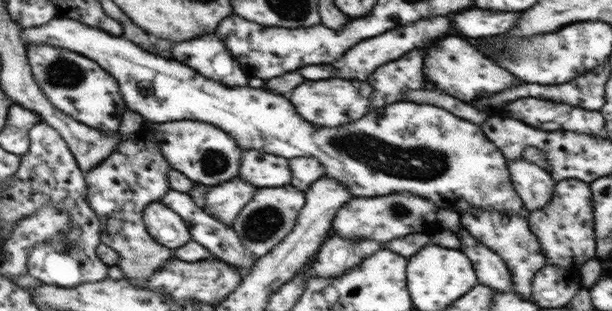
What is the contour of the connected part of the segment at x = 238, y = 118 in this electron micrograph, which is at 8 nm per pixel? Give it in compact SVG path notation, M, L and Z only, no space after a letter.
M55 17L41 27L23 29L23 39L27 45L63 47L92 59L118 81L126 108L139 113L149 123L162 124L184 119L209 122L230 133L244 150L263 150L288 160L294 157L315 157L325 165L325 175L333 178L333 181L339 180L343 185L347 185L355 197L413 193L431 199L433 203L441 201L441 209L453 209L457 213L463 213L473 207L487 211L497 210L509 215L517 212L525 216L527 213L521 197L513 187L506 156L490 139L487 139L480 124L461 119L441 107L402 100L381 106L365 114L361 119L339 127L316 127L313 123L305 123L305 119L295 113L296 109L293 109L289 99L285 99L287 96L281 97L269 89L265 91L265 87L229 87L199 74L187 64L157 57L126 37L110 35L97 27L88 27L74 19Z

